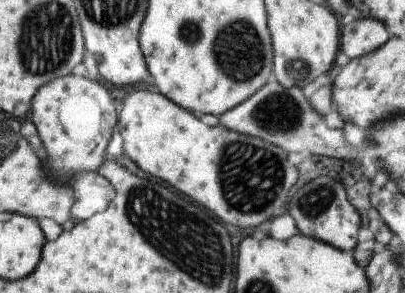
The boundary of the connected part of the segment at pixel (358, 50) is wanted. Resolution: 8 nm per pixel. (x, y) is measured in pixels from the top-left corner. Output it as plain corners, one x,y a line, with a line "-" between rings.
355,19
342,28
339,54
346,59
359,58
376,50
388,40
388,31
376,20

